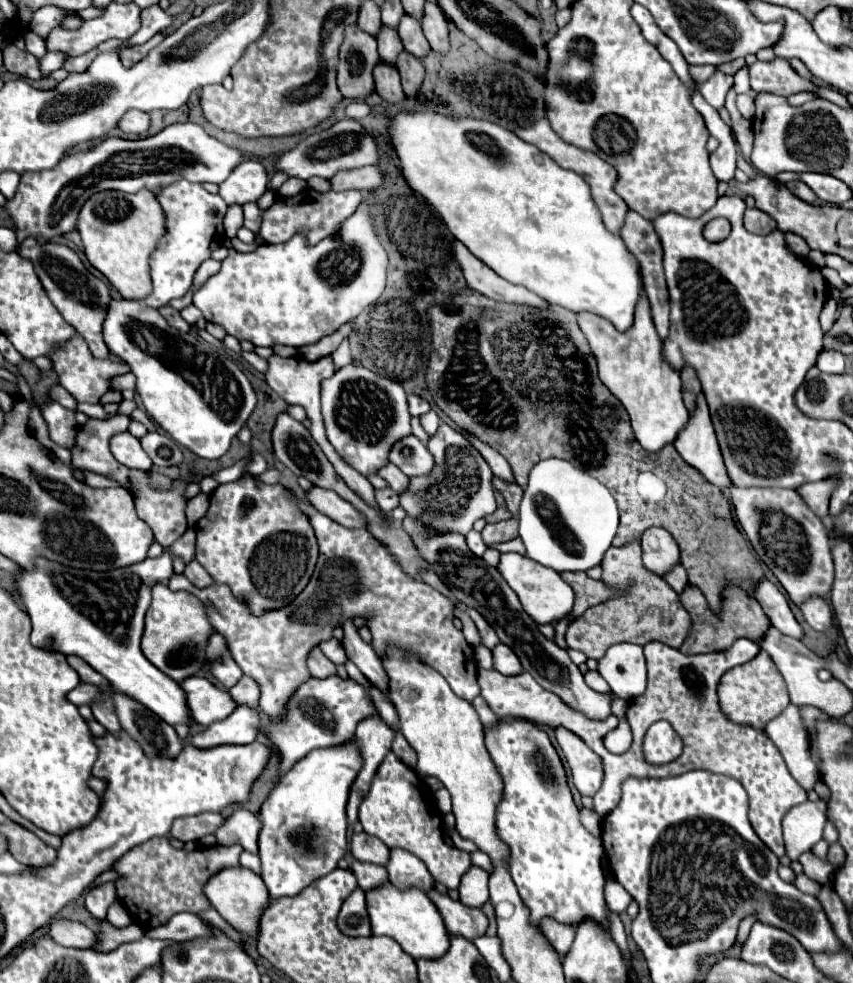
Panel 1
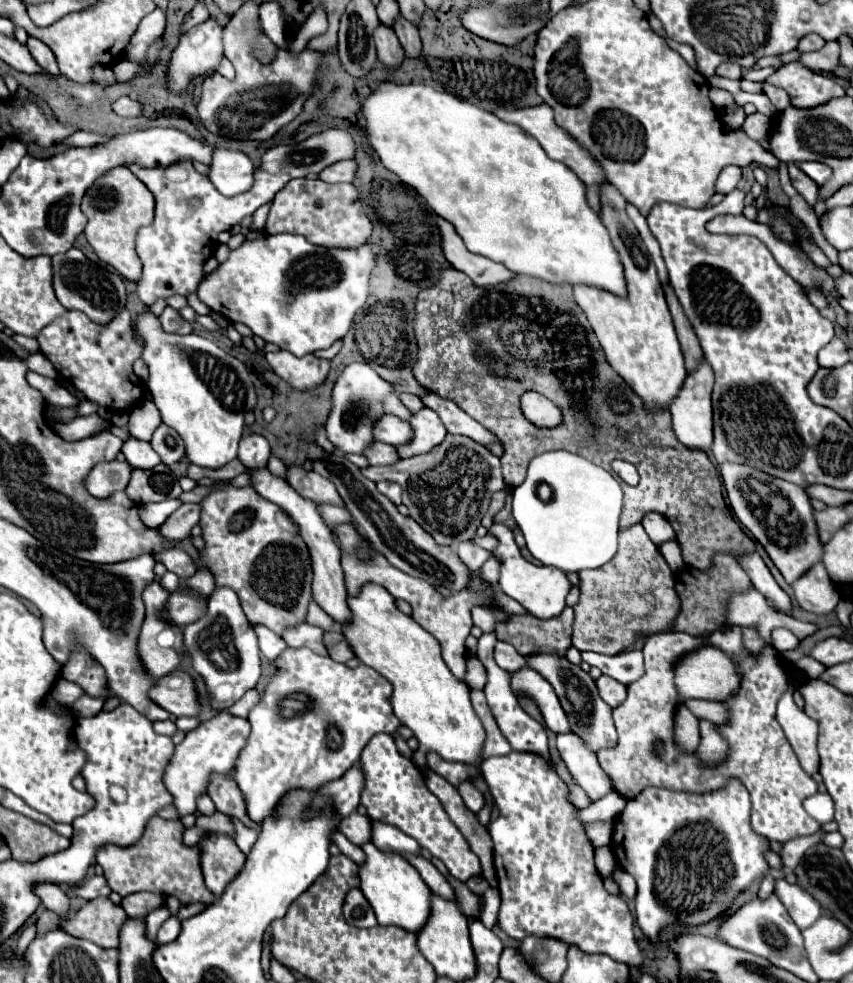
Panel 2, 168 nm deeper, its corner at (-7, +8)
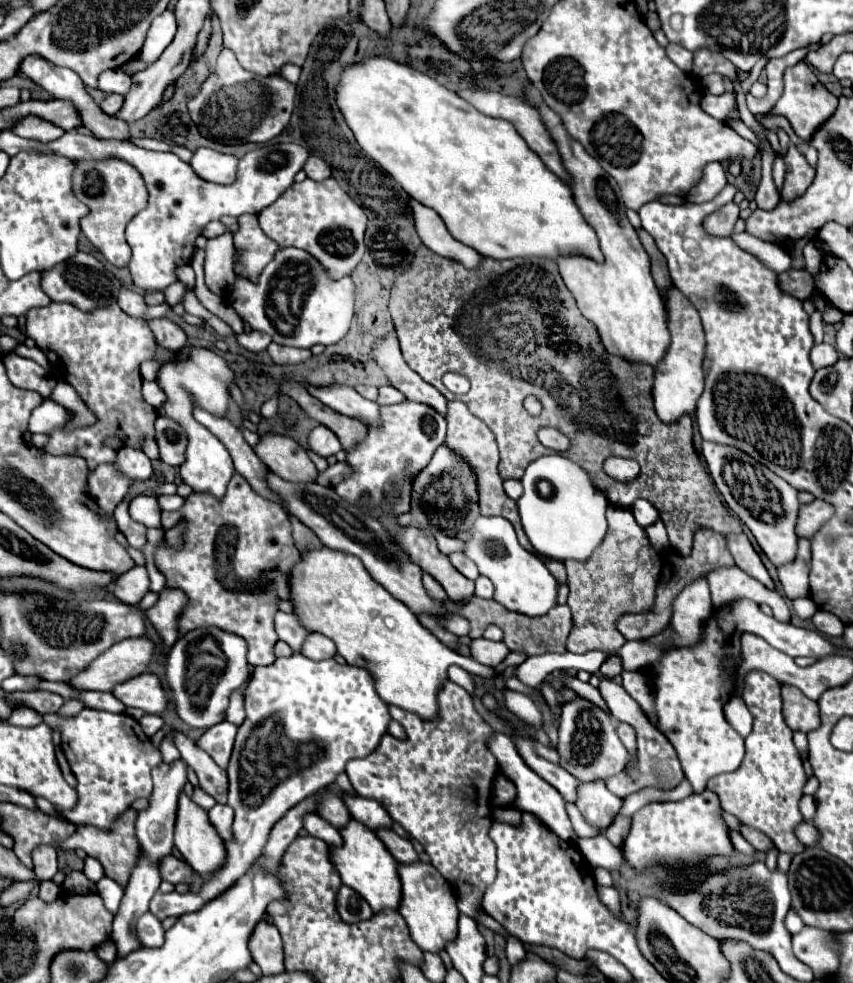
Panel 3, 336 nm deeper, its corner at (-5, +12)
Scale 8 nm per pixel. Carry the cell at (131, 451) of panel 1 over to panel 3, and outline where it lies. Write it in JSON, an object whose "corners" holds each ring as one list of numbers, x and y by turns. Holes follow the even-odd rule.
{"corners":[[124,446,118,450,116,464,130,480,148,478,152,474,152,460,146,458,142,450,134,450,132,446]]}

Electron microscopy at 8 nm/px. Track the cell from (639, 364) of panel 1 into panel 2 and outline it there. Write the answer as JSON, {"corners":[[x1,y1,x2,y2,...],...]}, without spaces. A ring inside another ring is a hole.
{"corners":[[612,182,600,184,600,206,600,220,606,226,624,266,628,296,620,298,594,286,572,286,574,300,588,316,588,322,598,336,610,366,624,378,624,382,628,382,636,394,640,394,646,408,668,408,668,402,680,392,680,382,686,378,686,368,656,266,640,234,636,234,636,226,632,226,632,220,626,214,624,196]]}

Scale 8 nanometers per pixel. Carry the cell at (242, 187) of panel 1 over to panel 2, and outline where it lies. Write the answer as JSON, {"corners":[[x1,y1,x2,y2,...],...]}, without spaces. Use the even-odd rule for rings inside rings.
{"corners":[[218,148,212,154,208,178,224,196,236,196,252,186,254,164,244,152]]}

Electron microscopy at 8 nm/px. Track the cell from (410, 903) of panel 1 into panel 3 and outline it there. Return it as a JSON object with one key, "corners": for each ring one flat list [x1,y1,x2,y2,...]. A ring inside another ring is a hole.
{"corners":[[350,820,350,824,344,830,340,830,340,834,344,838,344,846,330,848,330,856,342,876,342,884,354,888,372,906,376,914,382,910,398,910,402,902,402,882,398,878,398,862,394,856,388,854,384,842,380,842,372,830,368,830,356,820]]}

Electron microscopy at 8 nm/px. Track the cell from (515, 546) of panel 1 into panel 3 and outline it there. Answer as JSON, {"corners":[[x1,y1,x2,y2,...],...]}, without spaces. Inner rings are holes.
{"corners":[[436,534,436,542,438,542,438,548,440,548,444,554,452,554,452,552,458,552,458,550,462,550,462,546,466,544,464,540,458,540,458,538,450,538,450,536,444,536,444,534]]}

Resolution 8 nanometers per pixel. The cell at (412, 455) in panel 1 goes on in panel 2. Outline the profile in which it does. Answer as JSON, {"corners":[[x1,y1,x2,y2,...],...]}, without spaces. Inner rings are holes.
{"corners":[[380,416,378,422,374,422,374,438,380,440,380,442,386,442,386,444,392,444,392,446,398,446,398,444,404,444,408,442,408,438,412,436,412,430,408,426,406,420,400,420,396,416]]}

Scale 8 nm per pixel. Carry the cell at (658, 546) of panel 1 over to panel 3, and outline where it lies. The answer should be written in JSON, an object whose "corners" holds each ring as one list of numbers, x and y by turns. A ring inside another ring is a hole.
{"corners":[[636,500,634,506,632,506,632,514,634,514,636,522,638,522,642,528,652,526,652,524,660,518,658,510,656,510,650,502,646,502,646,500]]}

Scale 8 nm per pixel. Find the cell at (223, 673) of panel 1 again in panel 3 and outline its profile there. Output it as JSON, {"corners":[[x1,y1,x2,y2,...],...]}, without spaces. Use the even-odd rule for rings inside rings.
{"corners":[[218,626,190,630,190,634,176,640,166,660,166,674,176,712,188,726,206,730,224,720,230,694,244,688,250,680,246,650,248,646,244,638,238,638,238,634,226,634,226,630,218,630]]}

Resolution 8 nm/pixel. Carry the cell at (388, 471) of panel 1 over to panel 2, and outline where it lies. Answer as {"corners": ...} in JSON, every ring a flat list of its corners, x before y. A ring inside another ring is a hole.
{"corners":[[374,440,372,446,362,452,362,456,368,460,370,466,386,466,386,464,392,464,392,462,400,460,400,458,396,458,396,448,394,446,378,442,378,440]]}

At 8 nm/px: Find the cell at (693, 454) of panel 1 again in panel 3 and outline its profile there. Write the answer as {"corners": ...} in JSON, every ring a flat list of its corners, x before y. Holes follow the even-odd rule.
{"corners":[[676,288,668,292,666,312,668,312,668,326,672,332,672,344,662,360,662,366,656,368,652,396,654,396,658,418,666,424,672,424,682,416,692,416,698,408,698,398,702,396,704,390,706,340,704,340,704,330,700,324,698,310]]}

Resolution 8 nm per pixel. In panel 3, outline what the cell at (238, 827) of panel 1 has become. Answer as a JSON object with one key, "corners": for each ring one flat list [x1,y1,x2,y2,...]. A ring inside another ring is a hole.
{"corners":[[174,732,174,742,184,758,184,762,196,772,200,780,200,788,208,792,216,802,226,804,228,794,228,776,204,750,200,750,194,740,186,738,182,732]]}

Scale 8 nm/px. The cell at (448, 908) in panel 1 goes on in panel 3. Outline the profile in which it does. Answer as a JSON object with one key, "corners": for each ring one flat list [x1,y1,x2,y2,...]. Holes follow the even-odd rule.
{"corners":[[376,830,376,834,386,844,386,848,390,850,390,854,398,862,402,862,402,864,414,864,414,862,420,860,418,854,416,854,416,850,414,850,414,846,408,840,400,838,396,832,392,832,392,830]]}

